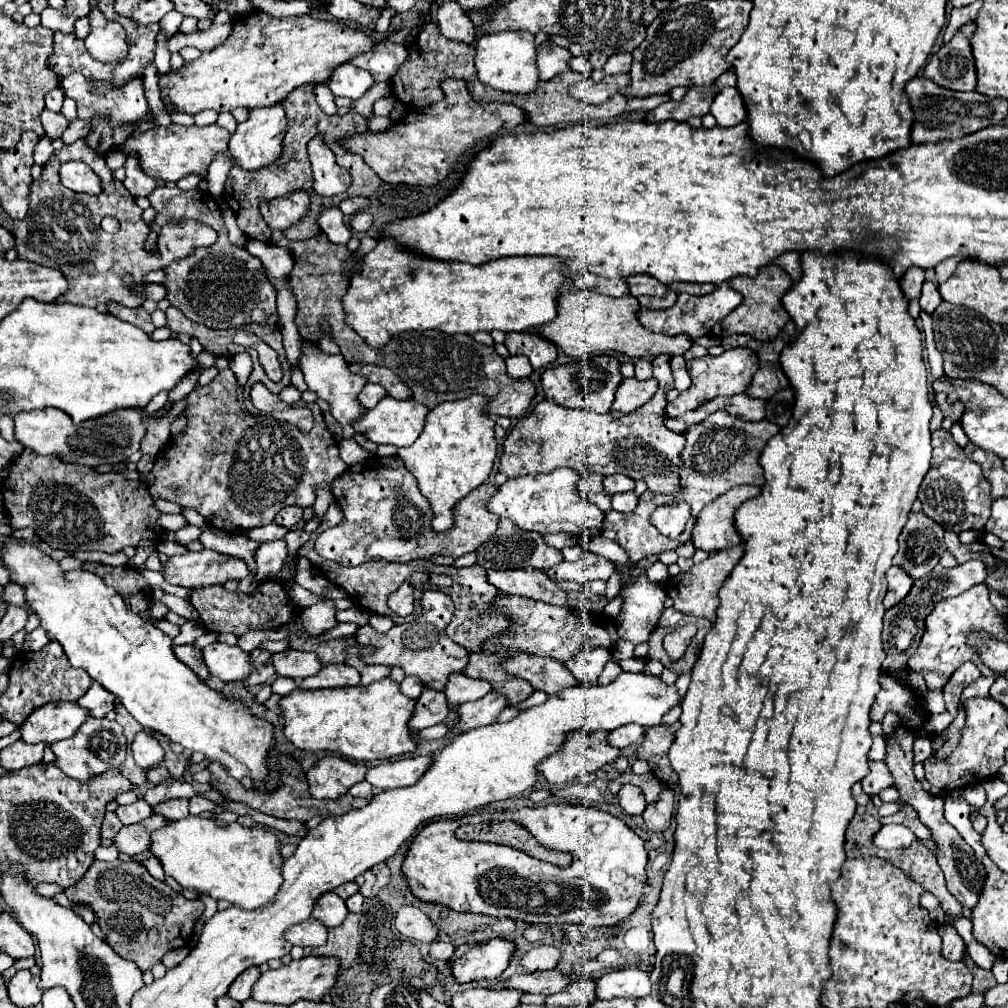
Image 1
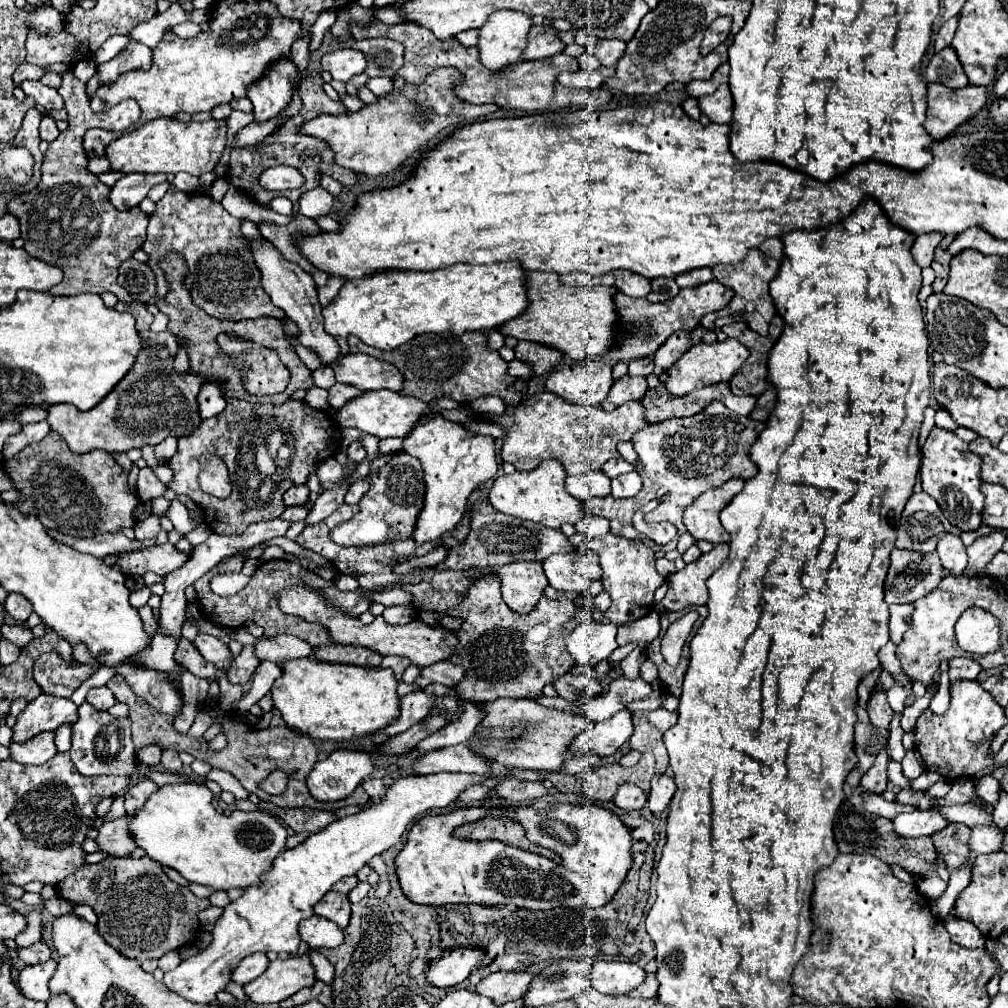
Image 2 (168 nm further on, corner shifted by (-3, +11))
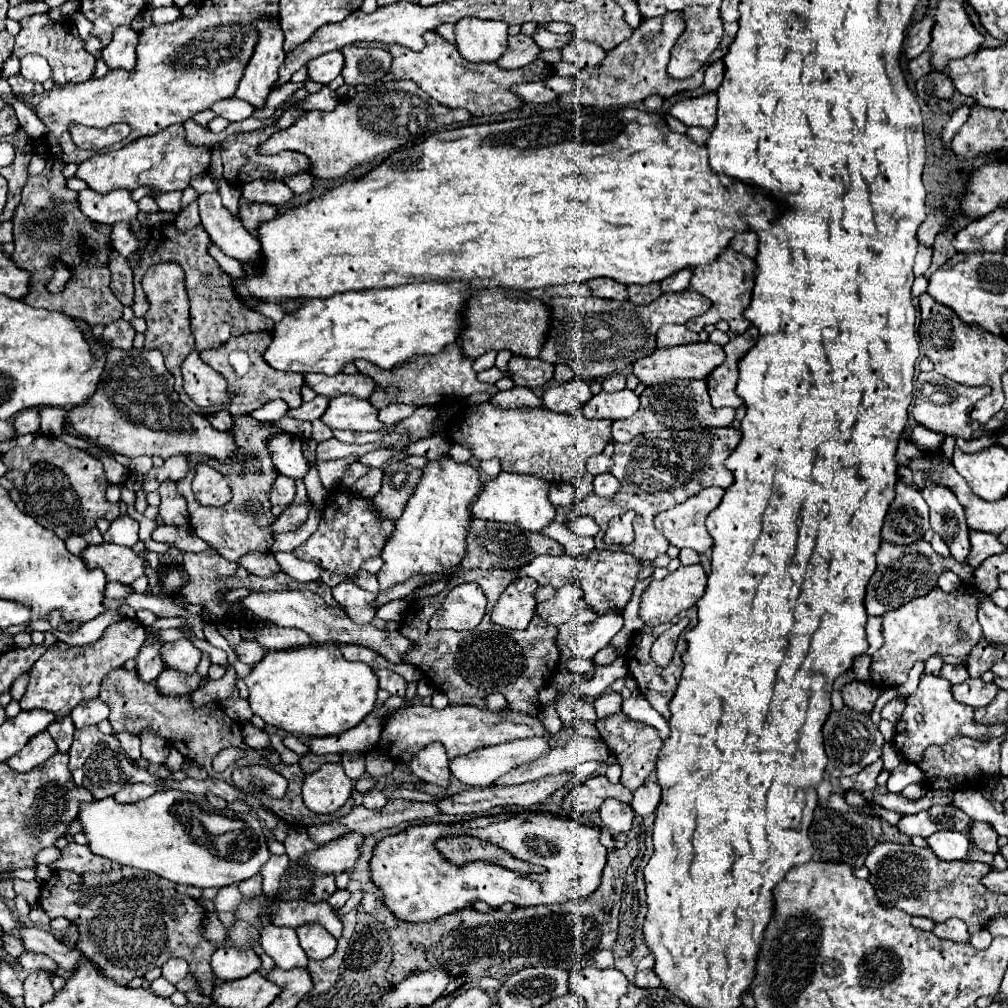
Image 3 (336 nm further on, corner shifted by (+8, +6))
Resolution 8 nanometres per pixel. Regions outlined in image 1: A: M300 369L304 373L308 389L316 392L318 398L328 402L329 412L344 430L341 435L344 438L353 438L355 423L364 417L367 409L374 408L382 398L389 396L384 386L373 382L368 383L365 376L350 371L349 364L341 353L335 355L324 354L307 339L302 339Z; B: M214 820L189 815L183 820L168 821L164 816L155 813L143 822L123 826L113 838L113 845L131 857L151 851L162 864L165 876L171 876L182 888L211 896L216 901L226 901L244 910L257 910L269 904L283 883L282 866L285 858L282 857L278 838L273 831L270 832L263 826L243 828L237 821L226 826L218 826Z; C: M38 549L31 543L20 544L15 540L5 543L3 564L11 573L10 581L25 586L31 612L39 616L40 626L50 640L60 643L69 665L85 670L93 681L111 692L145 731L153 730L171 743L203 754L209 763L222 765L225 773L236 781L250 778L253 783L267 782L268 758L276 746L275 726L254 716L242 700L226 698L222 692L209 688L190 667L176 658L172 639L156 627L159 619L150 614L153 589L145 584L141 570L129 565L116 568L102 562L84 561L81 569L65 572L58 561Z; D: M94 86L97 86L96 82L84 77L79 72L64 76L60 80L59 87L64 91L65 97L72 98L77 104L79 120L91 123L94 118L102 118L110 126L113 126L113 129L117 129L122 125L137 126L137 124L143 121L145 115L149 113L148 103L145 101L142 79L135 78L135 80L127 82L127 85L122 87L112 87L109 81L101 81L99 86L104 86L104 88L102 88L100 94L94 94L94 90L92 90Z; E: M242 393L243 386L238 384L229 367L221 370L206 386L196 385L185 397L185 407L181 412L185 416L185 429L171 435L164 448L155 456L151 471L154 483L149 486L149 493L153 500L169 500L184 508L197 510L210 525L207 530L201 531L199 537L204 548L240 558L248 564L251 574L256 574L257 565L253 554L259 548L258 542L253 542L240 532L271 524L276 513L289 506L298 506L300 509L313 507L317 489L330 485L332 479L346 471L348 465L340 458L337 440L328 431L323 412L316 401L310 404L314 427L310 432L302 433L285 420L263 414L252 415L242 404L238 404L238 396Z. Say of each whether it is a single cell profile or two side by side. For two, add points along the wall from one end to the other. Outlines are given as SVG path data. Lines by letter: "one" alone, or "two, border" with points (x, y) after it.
A: two, border (367, 382), (361, 388), (358, 395), (358, 400), (367, 408)
B: two, border (169, 821), (150, 835), (150, 850)
C: two, border (81, 569), (95, 573), (123, 599), (128, 608), (155, 626)
D: one
E: two, border (210, 526), (230, 532), (239, 532)

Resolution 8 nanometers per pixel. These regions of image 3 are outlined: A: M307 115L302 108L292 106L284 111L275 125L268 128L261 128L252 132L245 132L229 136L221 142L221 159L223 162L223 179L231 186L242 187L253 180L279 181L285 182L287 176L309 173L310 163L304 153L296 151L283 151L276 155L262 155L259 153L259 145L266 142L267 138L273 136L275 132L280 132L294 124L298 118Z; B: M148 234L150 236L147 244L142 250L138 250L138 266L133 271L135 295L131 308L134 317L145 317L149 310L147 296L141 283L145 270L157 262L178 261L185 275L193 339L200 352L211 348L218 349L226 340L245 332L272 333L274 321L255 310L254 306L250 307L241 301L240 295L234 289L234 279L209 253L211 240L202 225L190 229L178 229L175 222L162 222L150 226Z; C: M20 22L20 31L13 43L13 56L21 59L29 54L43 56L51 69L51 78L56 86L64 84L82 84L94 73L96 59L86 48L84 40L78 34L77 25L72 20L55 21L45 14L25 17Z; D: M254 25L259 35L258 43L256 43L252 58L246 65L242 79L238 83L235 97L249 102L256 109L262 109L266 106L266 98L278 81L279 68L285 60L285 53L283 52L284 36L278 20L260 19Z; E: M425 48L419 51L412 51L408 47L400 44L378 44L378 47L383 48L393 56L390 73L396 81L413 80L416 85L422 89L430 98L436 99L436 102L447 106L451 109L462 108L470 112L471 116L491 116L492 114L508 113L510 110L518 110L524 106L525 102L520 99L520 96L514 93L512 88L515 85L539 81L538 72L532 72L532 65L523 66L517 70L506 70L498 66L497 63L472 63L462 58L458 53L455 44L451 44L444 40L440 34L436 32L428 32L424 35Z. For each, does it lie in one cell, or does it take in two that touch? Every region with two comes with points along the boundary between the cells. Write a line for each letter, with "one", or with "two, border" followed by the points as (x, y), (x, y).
A: one
B: one
C: one
D: one
E: one

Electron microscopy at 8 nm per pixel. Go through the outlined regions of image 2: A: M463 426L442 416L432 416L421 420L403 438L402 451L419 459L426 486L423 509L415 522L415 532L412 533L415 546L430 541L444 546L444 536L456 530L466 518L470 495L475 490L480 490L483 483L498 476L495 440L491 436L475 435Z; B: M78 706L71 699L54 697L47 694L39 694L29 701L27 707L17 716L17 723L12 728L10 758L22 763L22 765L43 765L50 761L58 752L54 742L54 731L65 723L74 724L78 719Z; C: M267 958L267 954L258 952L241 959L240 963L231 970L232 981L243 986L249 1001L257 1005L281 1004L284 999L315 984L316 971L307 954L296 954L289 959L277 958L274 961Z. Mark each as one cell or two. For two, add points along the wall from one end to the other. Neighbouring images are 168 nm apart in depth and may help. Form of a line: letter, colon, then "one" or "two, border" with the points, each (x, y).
A: one
B: two, border (53, 732), (50, 730), (39, 732), (24, 742), (12, 743)
C: two, border (270, 961), (263, 972), (242, 985)

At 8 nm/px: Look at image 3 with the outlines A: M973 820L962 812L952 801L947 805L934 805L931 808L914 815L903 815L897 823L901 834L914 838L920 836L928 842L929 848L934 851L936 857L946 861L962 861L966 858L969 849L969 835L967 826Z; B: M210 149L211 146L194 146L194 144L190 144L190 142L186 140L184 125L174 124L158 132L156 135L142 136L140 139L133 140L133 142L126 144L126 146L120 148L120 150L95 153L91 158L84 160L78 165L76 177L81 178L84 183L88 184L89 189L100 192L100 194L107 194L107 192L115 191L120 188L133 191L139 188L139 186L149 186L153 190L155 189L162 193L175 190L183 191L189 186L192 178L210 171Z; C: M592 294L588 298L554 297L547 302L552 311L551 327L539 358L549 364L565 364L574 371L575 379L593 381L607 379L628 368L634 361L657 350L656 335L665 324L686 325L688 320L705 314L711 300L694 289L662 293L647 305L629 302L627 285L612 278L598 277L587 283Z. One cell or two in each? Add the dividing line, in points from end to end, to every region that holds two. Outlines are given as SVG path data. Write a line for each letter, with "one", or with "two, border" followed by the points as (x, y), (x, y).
A: two, border (965, 832), (940, 829), (924, 838)
B: one
C: two, border (590, 295), (609, 298), (628, 301)

